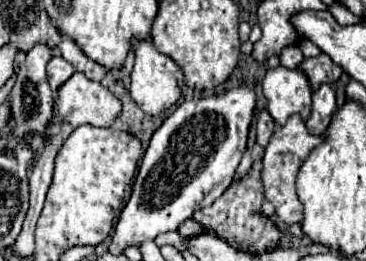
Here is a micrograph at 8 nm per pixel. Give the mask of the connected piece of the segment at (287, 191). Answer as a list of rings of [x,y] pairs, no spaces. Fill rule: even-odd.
[[[291,115],[287,119],[287,123],[283,127],[277,127],[267,149],[263,155],[263,169],[261,169],[261,181],[265,187],[265,199],[269,203],[273,203],[275,207],[275,215],[285,223],[285,225],[293,225],[293,223],[301,223],[303,221],[303,205],[297,199],[295,193],[295,179],[297,179],[297,171],[301,167],[301,163],[307,159],[307,155],[323,141],[323,137],[315,137],[309,135],[305,129],[305,123],[299,115]]]

